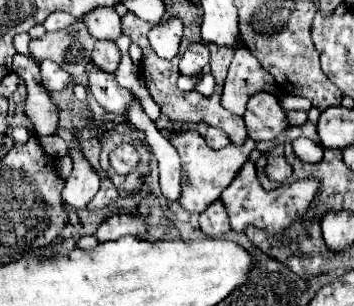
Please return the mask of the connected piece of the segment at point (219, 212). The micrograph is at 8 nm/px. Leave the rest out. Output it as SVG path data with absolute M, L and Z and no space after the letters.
M221 200L213 202L205 212L201 212L199 224L201 224L201 232L207 234L209 238L223 238L223 234L231 232L229 218Z

